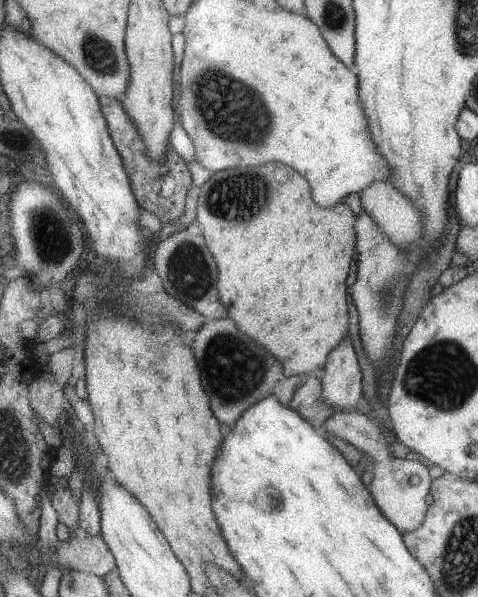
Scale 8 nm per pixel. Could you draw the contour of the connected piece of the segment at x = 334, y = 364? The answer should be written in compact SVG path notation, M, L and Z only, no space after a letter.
M348 336L330 352L324 371L322 397L326 403L336 406L335 413L361 410L365 378L359 366L357 352Z

